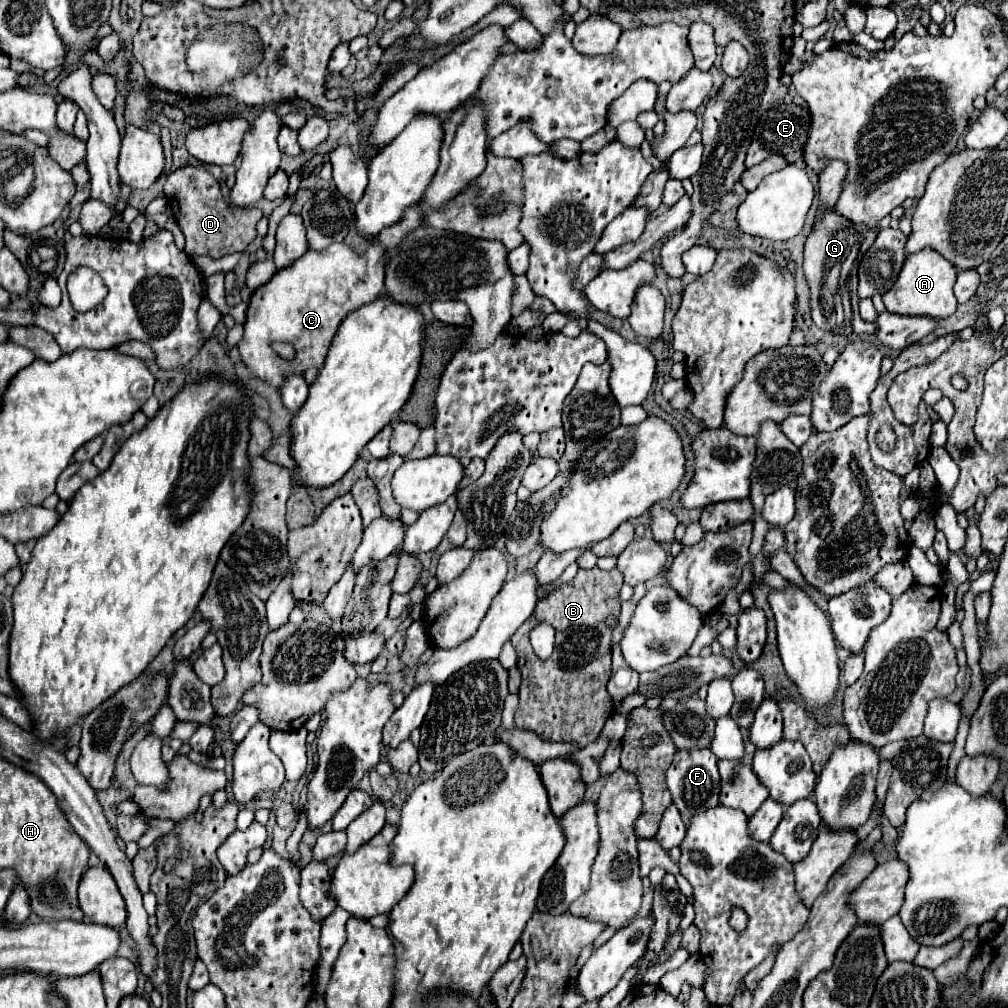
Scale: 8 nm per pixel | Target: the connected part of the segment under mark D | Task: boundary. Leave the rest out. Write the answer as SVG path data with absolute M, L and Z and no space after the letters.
M180 167L172 171L164 183L164 195L178 221L190 257L208 255L212 259L238 253L256 239L256 223L262 219L262 211L256 207L232 207L220 193L220 183L204 167Z

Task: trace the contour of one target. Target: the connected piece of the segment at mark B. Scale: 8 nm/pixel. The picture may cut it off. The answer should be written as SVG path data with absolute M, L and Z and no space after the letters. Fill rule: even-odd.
M598 567L594 569L578 569L576 577L562 585L558 591L554 591L550 597L542 599L534 613L528 617L528 621L522 623L522 627L514 633L512 645L518 651L518 669L522 673L522 685L520 685L520 707L516 711L516 725L522 729L532 729L536 735L540 735L546 741L572 741L580 749L588 743L596 741L606 719L614 713L614 703L608 695L608 679L610 679L610 635L612 631L606 627L606 617L614 611L620 611L618 603L618 591L622 587L622 575L620 571L602 571ZM538 623L550 623L556 629L556 649L548 659L540 659L534 655L530 645L530 631Z

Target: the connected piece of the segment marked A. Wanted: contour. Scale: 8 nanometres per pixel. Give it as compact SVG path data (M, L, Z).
M932 249L918 251L916 255L906 257L904 267L902 267L894 287L884 295L886 311L896 313L896 315L932 317L938 321L946 319L958 307L954 291L952 291L954 281L956 281L956 269L952 267L952 263L944 263L944 259L940 259L940 255L936 255L936 251L932 251Z

